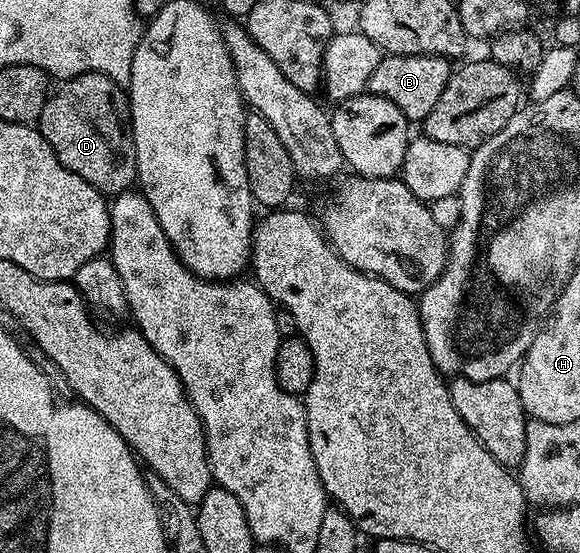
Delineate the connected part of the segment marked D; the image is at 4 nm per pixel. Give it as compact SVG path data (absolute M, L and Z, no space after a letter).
M81 73L61 82L46 98L36 127L48 139L56 159L102 194L117 195L135 188L138 164L130 129L130 98L108 75Z

